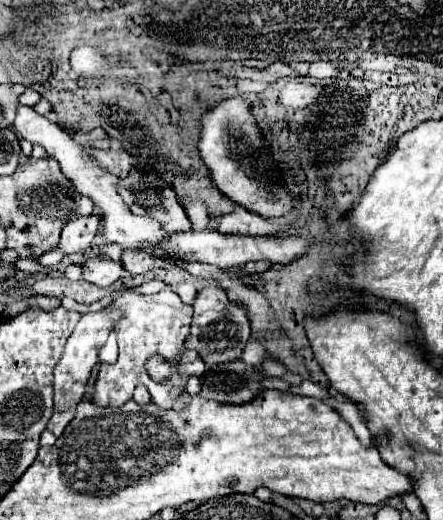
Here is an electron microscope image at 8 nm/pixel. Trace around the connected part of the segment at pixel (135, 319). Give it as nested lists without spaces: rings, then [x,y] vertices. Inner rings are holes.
[[[124,290],[118,298],[112,300],[110,304],[112,310],[120,310],[122,318],[116,324],[116,334],[118,334],[118,346],[120,346],[120,356],[116,364],[100,364],[98,376],[94,382],[94,404],[100,406],[122,406],[126,400],[132,398],[134,388],[138,384],[144,384],[152,396],[152,400],[160,408],[170,408],[180,392],[186,386],[188,376],[202,376],[204,362],[196,352],[186,350],[184,340],[188,336],[190,320],[192,320],[192,308],[184,304],[178,294],[172,290],[160,290],[156,294],[138,294],[132,290]],[[152,356],[162,356],[172,368],[172,376],[166,382],[154,382],[148,376],[146,362]]]

